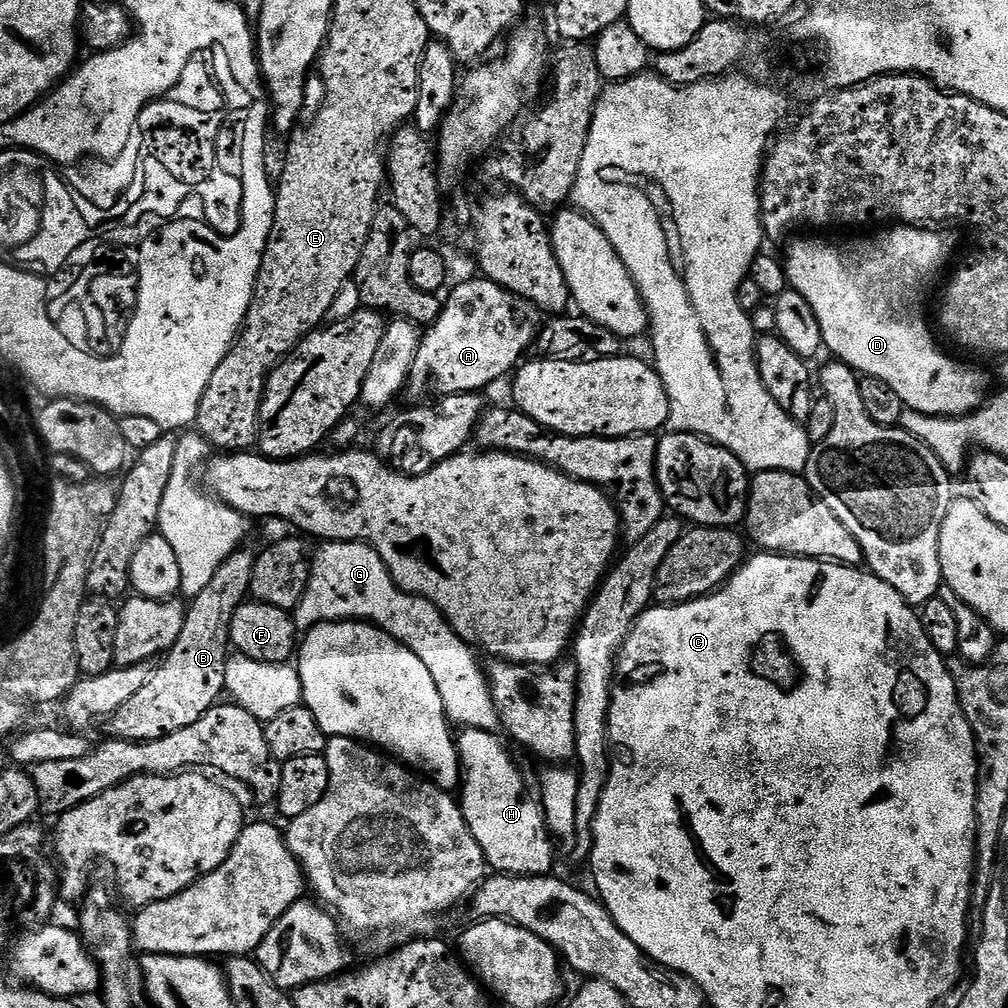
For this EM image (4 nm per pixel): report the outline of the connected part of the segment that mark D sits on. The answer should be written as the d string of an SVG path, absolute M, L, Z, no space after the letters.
M888 226L883 230L873 232L876 232L873 236L868 236L865 240L852 240L849 244L831 244L828 240L793 241L794 244L788 250L788 257L783 257L782 260L791 291L802 294L802 298L806 298L806 302L810 302L810 310L814 310L814 318L818 318L818 326L822 330L823 347L827 351L829 348L836 355L833 357L839 363L849 364L852 371L861 377L886 382L886 386L890 386L890 390L894 390L894 394L898 394L898 398L902 398L905 409L921 412L927 416L946 416L949 418L959 418L975 412L985 403L986 397L989 395L987 378L968 366L960 366L952 357L946 356L934 344L931 334L928 333L928 316L924 313L924 303L928 300L928 291L935 286L936 279L943 274L944 267L947 266L948 259L952 256L952 248L948 245L947 238L940 233L943 231L929 230L924 226Z

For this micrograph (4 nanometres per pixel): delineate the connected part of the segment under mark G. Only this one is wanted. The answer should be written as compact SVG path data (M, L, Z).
M334 540L324 542L319 545L320 549L315 549L314 559L312 560L312 576L308 579L308 588L304 591L304 597L300 600L300 605L294 610L294 619L296 627L300 630L307 630L314 627L316 624L325 624L326 622L334 622L335 620L362 620L370 624L375 624L377 628L383 632L388 632L400 644L405 644L411 652L418 654L418 658L422 658L422 662L426 662L426 670L430 670L430 678L434 678L434 686L438 686L438 694L442 694L442 706L447 714L449 721L453 725L460 724L461 729L465 728L485 728L492 730L497 727L498 717L496 707L492 701L492 687L488 684L488 678L485 669L480 668L480 664L476 661L476 656L471 652L469 641L463 640L460 635L448 625L448 620L444 615L429 602L425 596L414 596L411 592L404 592L392 580L392 575L388 573L388 567L382 562L382 558L377 554L376 549L367 542L357 542L355 540Z

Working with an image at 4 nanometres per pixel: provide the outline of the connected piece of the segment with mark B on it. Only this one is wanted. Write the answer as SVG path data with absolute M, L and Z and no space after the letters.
M238 550L231 558L224 560L214 574L210 586L206 586L202 594L191 597L186 608L182 634L178 634L178 642L174 642L172 649L163 657L164 665L153 671L150 682L147 682L134 698L123 703L116 713L107 718L109 737L133 740L136 744L140 744L143 740L157 740L178 730L186 730L186 726L194 726L194 722L198 722L210 709L215 708L221 697L225 695L226 666L232 642L230 626L234 622L234 614L249 599L256 566L257 553L244 551Z

